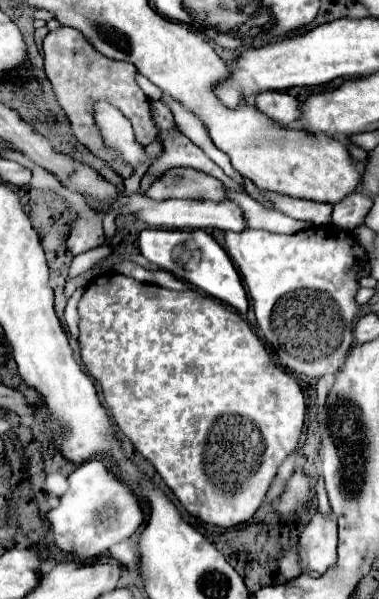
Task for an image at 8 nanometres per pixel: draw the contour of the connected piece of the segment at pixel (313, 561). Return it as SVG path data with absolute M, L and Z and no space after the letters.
M319 511L313 513L311 521L299 535L297 553L301 567L307 571L325 573L337 559L337 523L333 517L325 519Z

